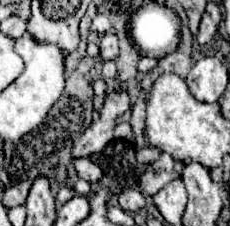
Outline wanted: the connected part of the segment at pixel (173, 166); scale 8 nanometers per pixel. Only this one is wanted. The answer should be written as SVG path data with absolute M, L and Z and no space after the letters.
M163 153L159 161L147 165L147 171L141 177L141 191L143 195L157 195L165 185L173 179L181 177L185 163L171 159L171 155Z

